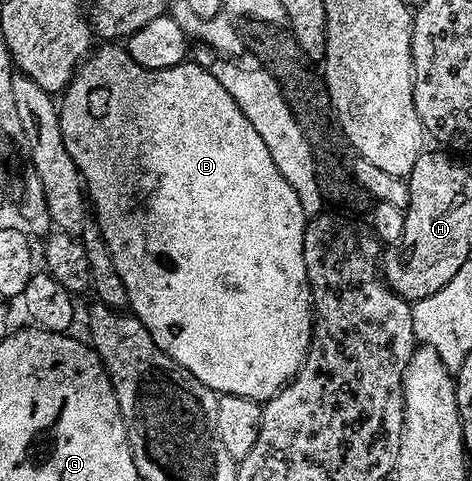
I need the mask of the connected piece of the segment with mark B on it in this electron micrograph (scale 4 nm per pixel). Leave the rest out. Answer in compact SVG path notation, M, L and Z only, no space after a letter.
M114 42L105 46L107 48L95 47L78 65L73 80L61 93L58 118L64 147L84 181L93 219L104 236L116 274L120 274L124 290L128 290L129 311L138 317L168 358L175 360L215 394L240 394L259 402L271 400L297 374L310 345L312 305L304 270L304 234L308 218L304 210L300 210L300 198L296 198L292 186L284 182L284 174L276 170L268 146L264 146L260 134L256 134L252 122L244 118L228 90L216 82L209 67L183 62L164 70L148 70L139 66L126 53L125 47Z

